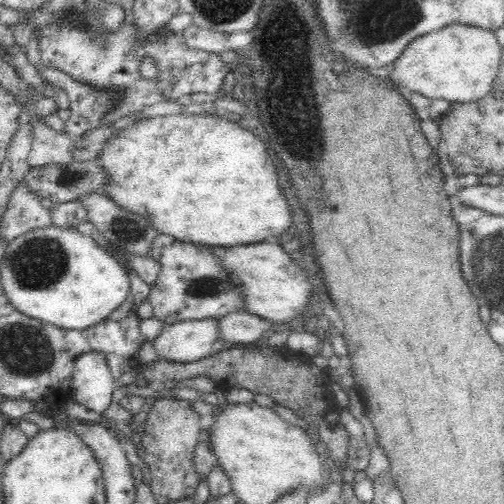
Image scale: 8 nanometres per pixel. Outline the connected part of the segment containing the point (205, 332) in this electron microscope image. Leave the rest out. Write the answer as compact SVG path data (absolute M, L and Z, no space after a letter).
M218 319L178 321L164 325L162 333L151 344L156 350L157 357L166 361L189 363L213 354L212 345L221 338Z

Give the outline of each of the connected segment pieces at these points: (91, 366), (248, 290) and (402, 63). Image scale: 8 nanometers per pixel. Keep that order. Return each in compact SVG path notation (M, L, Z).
M86 352L77 356L73 364L72 401L85 405L99 415L112 403L116 383L102 352Z
M266 240L232 247L208 246L208 249L218 257L233 284L239 286L245 305L243 311L280 326L287 325L306 313L310 294L313 294L309 274L294 264L294 259L290 258L280 244Z
M448 24L407 44L388 78L396 86L405 84L410 92L426 98L444 98L449 103L472 102L492 90L501 66L502 49L494 31L467 24Z

